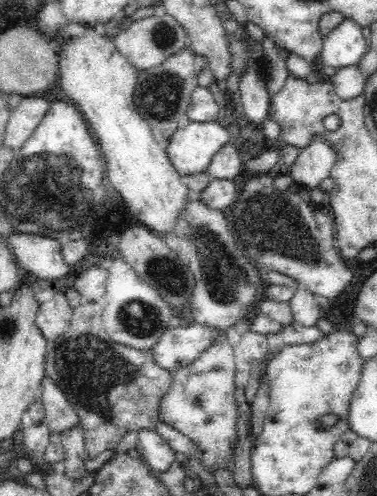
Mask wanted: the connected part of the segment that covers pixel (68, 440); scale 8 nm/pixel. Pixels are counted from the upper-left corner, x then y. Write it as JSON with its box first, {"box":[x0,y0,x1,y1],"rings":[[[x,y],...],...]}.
{"box":[59,425,87,479],"rings":[[[81,425],[59,433],[64,449],[64,474],[69,479],[81,479],[87,469],[83,464],[86,458],[86,447]]]}

